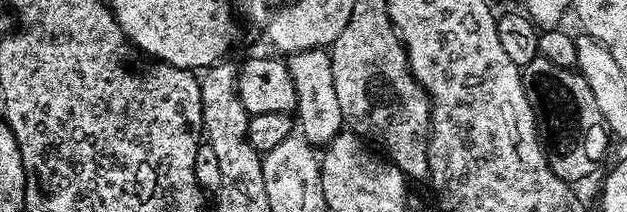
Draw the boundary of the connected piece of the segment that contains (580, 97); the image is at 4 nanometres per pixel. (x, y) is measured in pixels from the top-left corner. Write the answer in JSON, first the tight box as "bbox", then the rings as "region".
{"bbox":[521,57,609,184],"region":[[[542,57],[535,58],[529,65],[522,67],[521,73],[525,96],[533,108],[543,149],[547,151],[547,163],[561,180],[578,184],[582,178],[589,177],[598,168],[599,161],[607,154],[607,138],[609,139],[609,131],[603,123],[601,108],[597,108],[597,100],[589,89],[589,84],[578,69],[558,67],[557,64]]]}

